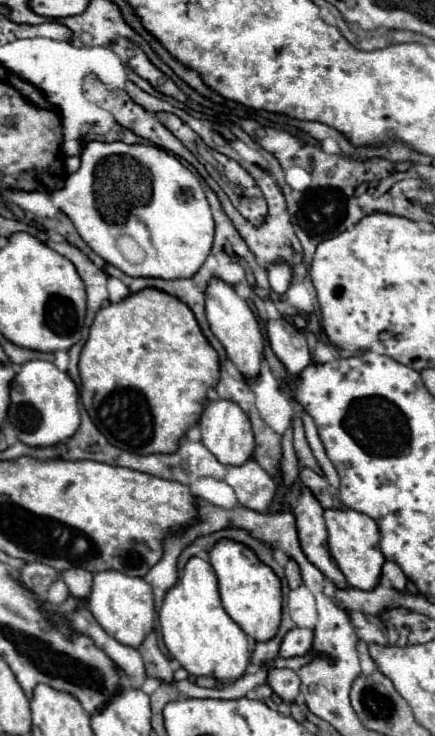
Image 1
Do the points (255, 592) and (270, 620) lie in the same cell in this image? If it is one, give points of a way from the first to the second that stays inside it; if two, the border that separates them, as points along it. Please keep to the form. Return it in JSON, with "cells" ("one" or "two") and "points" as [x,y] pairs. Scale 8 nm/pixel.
{"cells":"one","points":[[257,607]]}

